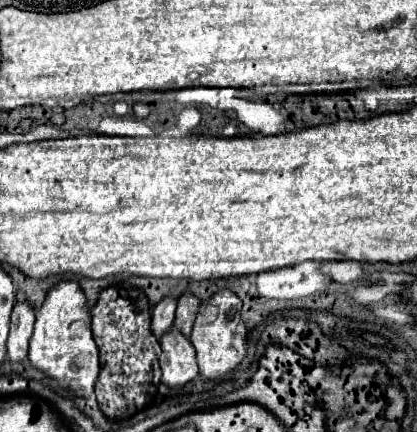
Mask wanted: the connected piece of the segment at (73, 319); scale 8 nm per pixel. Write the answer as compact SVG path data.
M61 281L47 293L43 305L35 311L35 331L29 341L29 361L57 379L77 395L91 395L99 375L99 349L91 333L91 315L85 293L77 281Z

